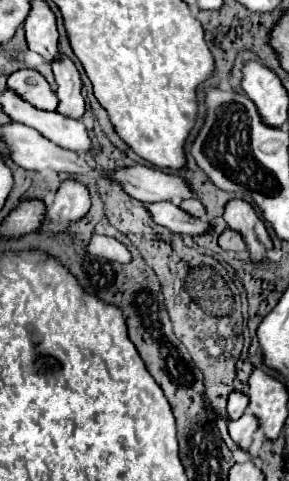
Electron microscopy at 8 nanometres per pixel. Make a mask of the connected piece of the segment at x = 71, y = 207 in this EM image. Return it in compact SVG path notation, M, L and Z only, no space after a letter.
M66 178L60 182L52 206L48 206L48 218L50 224L54 222L72 224L74 220L78 220L78 216L84 216L88 208L90 208L88 188L74 178Z

